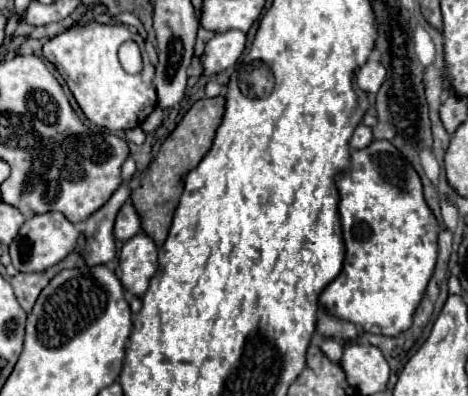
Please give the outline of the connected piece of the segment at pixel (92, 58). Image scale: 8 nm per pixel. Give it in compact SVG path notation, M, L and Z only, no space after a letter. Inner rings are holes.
M90 23L86 27L70 27L68 31L48 39L44 43L42 55L60 71L88 121L108 131L126 131L140 127L156 107L156 93L152 83L154 65L150 63L148 53L142 47L144 39L122 23L114 25ZM128 39L140 45L144 57L144 67L138 75L126 73L118 61L118 47Z

